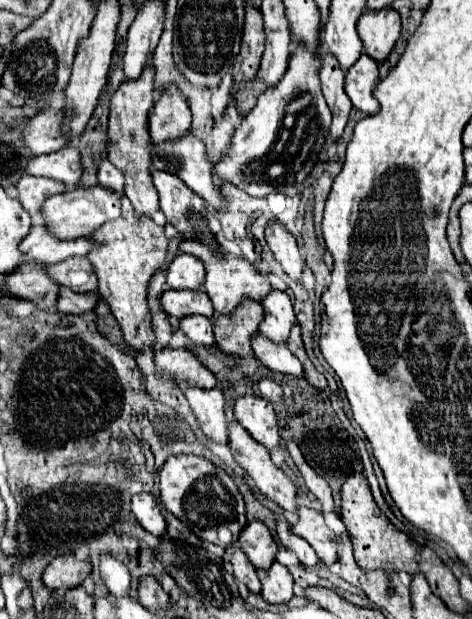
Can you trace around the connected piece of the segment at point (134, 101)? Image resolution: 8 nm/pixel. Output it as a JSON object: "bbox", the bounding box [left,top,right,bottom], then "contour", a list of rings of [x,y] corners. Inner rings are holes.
{"bbox":[108,66,160,218],"contour":[[[148,66],[148,70],[140,74],[140,78],[122,80],[122,84],[118,86],[118,90],[110,100],[110,122],[108,122],[108,136],[110,136],[108,160],[116,168],[124,170],[124,176],[126,176],[124,194],[132,202],[136,214],[142,214],[148,218],[160,210],[158,192],[150,176],[152,140],[148,130],[148,112],[152,110],[152,106],[154,106],[154,66]]]}

